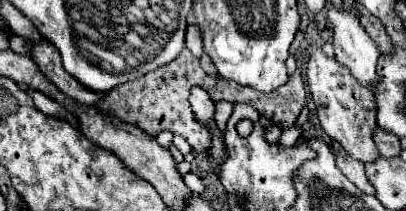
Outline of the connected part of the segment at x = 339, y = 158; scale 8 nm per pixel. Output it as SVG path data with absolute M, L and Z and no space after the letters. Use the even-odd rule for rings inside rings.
M340 148L338 154L336 154L336 166L338 166L338 168L344 172L344 176L346 176L350 182L354 182L360 190L364 190L366 194L374 194L374 188L370 186L366 174L364 174L364 164L362 164L360 160L352 158L346 150Z

